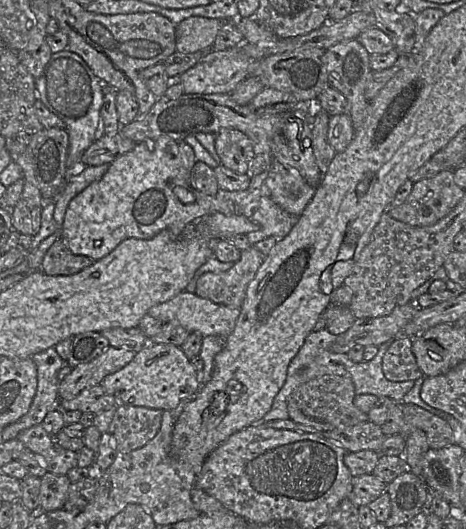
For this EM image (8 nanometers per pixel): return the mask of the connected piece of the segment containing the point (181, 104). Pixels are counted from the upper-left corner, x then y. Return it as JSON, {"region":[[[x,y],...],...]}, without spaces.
{"region":[[[183,94],[179,99],[171,100],[159,97],[152,109],[145,115],[139,115],[129,124],[121,126],[119,133],[135,143],[151,141],[160,136],[169,136],[175,141],[182,141],[197,133],[214,133],[230,128],[245,133],[254,144],[256,154],[272,156],[274,137],[282,131],[284,114],[258,115],[257,109],[249,105],[240,105],[231,94]]]}

